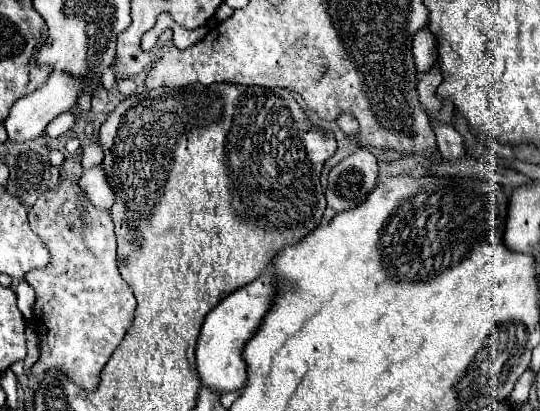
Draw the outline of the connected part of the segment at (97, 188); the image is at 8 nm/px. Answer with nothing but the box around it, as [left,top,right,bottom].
[79,165,115,211]

